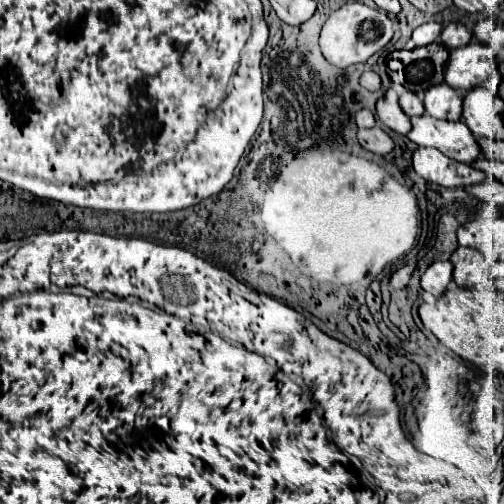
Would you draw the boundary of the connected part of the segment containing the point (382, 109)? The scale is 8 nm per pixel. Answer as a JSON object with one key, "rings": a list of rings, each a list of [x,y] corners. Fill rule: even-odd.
{"rings":[[[388,89],[384,93],[384,97],[376,105],[376,111],[378,111],[378,119],[386,127],[390,127],[392,131],[396,131],[400,135],[408,135],[408,131],[410,131],[410,119],[402,113],[402,109],[398,105],[398,95],[396,95],[394,89]]]}

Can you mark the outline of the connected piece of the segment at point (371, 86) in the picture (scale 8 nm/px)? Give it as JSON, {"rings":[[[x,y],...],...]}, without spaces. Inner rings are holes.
{"rings":[[[374,71],[364,72],[360,77],[360,85],[372,92],[376,92],[382,86],[379,75]]]}

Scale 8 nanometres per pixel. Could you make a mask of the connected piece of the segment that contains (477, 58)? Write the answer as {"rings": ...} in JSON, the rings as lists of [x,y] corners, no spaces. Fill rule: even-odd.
{"rings":[[[470,43],[450,53],[444,69],[444,81],[464,95],[472,87],[482,85],[494,65],[496,57],[492,55],[492,49],[488,45]]]}

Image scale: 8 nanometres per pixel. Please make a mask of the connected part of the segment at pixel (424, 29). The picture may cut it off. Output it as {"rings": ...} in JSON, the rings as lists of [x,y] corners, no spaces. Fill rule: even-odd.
{"rings":[[[424,23],[424,25],[420,25],[418,29],[414,29],[412,41],[414,41],[416,47],[430,45],[430,43],[438,41],[440,31],[442,31],[442,25],[440,25],[440,23]]]}

